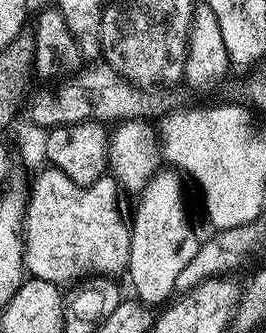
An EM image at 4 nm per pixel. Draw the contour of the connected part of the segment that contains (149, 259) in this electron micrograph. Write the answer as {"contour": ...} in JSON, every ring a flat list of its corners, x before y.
{"contour":[[155,171,145,181,142,201,130,225,130,267,128,277,134,287,133,295,139,300,155,302,180,284,188,262,196,258,200,236,194,233,190,225,190,216,186,213,186,200,182,197,183,177,177,171]]}

